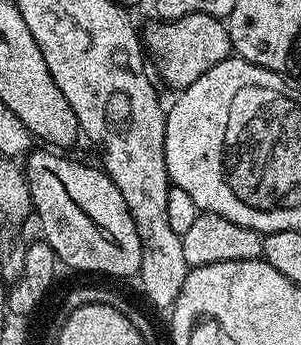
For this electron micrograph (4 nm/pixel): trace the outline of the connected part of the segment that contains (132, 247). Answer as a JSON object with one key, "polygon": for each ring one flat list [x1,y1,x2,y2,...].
{"polygon":[[36,147,27,154,26,160,22,165,24,178,28,181,28,190,30,191,30,199,34,210,34,217,40,220,40,229,43,240,48,242,48,246,55,251,57,258,61,262,64,261,72,269,85,269,88,273,109,273,112,277,128,277,139,274,140,256,142,255,142,247,139,243,138,231,134,227,134,219,130,215,130,211,126,207,126,199,122,199,122,191,118,191,118,187,114,187,114,179,110,179,110,175,105,173,103,168,87,165,84,161,71,161,68,155,60,151,53,151,48,147]]}

